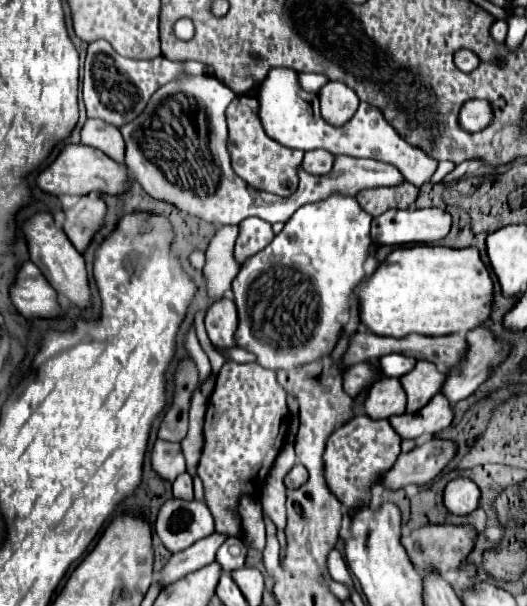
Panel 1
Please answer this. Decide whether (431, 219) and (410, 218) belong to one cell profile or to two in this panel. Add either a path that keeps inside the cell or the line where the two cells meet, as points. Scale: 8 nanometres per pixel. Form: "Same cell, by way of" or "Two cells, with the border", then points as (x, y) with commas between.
Same cell, by way of (421, 216)

